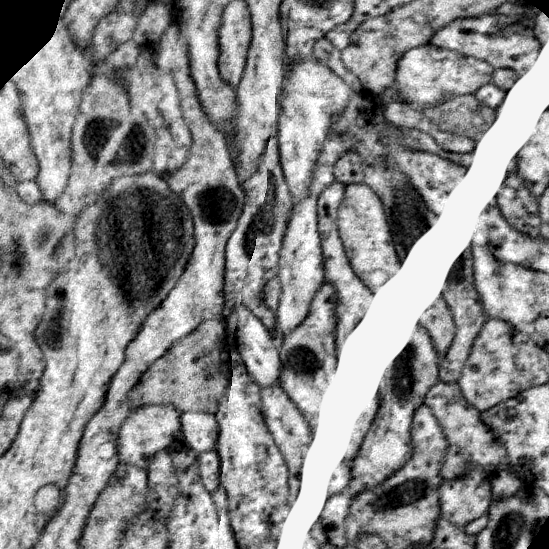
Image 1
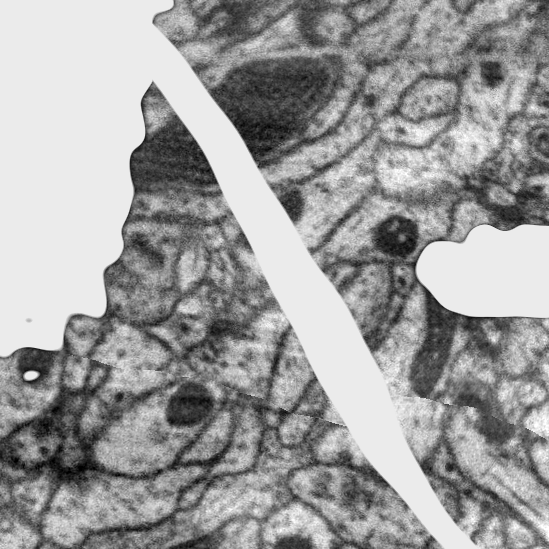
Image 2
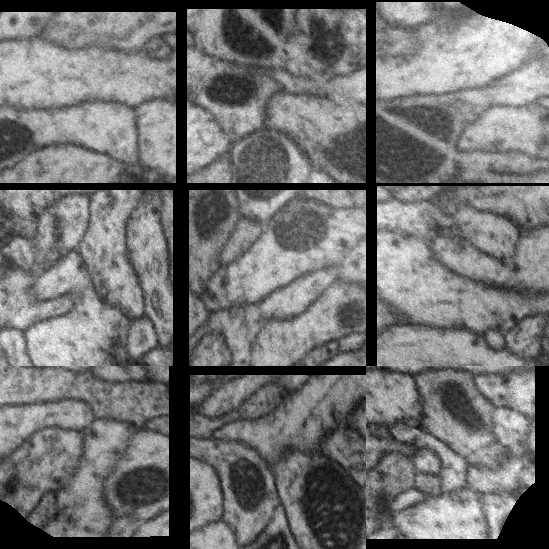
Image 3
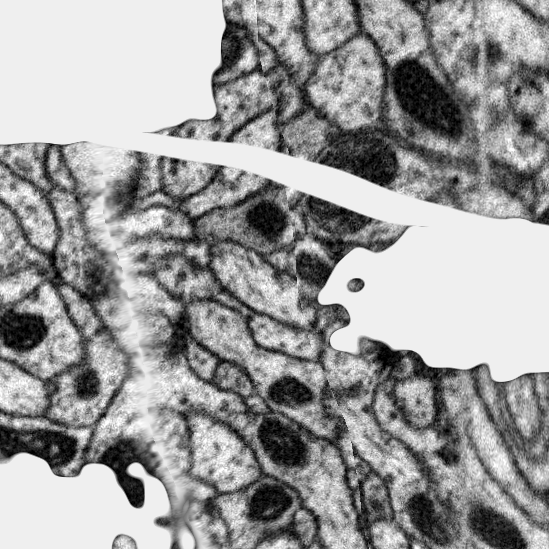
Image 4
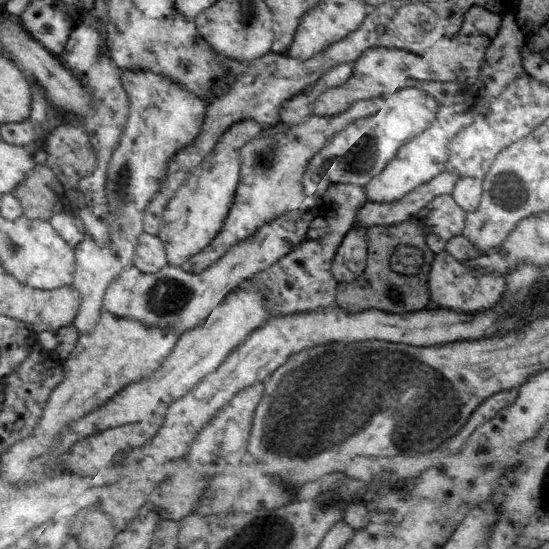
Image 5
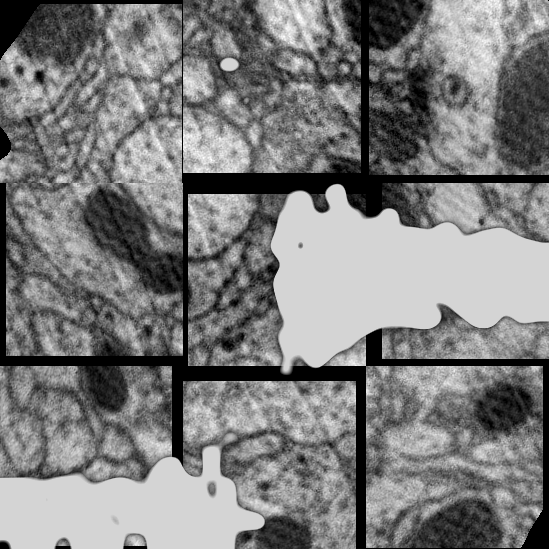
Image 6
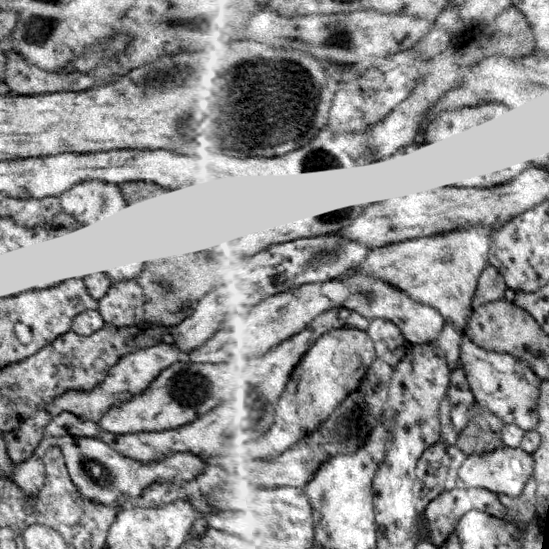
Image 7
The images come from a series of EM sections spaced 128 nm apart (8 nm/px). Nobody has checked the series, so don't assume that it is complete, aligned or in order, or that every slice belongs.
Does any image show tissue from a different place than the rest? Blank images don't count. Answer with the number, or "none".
6

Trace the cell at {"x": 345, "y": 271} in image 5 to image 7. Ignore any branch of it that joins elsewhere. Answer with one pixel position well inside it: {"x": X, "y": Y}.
{"x": 190, "y": 335}

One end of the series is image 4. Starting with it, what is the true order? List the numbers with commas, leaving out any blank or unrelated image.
4, 3, 2, 5, 7, 1

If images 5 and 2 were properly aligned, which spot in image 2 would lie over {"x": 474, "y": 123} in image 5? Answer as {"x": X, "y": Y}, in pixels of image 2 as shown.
{"x": 71, "y": 435}

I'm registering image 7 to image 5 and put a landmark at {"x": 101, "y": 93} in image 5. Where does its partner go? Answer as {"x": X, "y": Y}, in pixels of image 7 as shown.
{"x": 395, "y": 524}

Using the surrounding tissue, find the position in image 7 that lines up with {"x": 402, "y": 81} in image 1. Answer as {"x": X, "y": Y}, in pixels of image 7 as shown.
{"x": 492, "y": 366}

